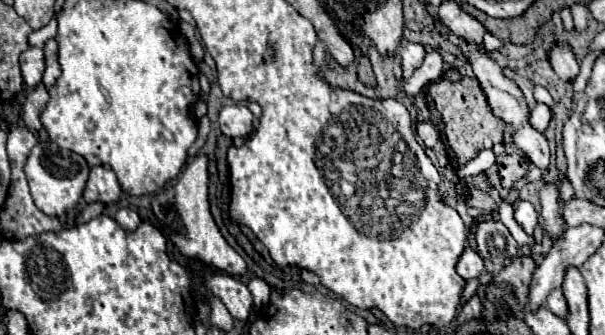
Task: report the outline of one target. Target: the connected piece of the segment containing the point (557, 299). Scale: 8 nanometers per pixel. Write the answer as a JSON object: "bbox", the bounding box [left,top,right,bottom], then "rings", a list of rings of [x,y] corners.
{"bbox":[545,290,567,318],"rings":[[[551,290],[551,294],[547,296],[545,306],[547,306],[551,312],[555,312],[557,316],[561,316],[561,318],[567,316],[567,302],[565,302],[565,298],[563,298],[563,294],[561,294],[559,290]]]}

